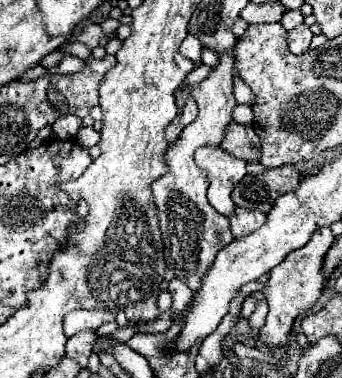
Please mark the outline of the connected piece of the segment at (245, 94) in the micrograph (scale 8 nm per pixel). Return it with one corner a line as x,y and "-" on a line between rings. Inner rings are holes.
236,77
236,81
234,81
234,97
236,97
238,103
254,105
254,95
252,95
250,87
240,77

